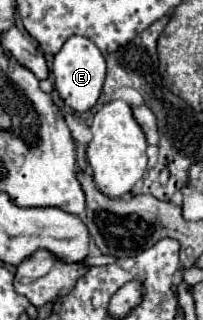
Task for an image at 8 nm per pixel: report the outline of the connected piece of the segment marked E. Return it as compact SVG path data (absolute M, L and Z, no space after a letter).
M70 36L66 44L60 48L60 52L54 56L52 62L52 76L54 76L54 88L58 90L60 98L76 112L90 110L102 92L102 84L106 78L106 62L98 46L84 36Z

